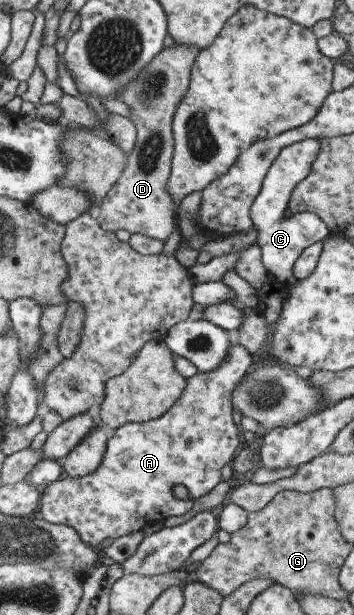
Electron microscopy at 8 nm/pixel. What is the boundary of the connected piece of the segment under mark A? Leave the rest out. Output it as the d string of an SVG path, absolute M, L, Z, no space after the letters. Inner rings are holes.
M235 340L224 362L215 371L195 373L186 379L179 399L162 416L146 422L120 425L106 441L100 464L90 474L56 479L40 490L36 515L47 523L72 527L84 544L99 550L99 543L103 539L114 540L142 529L145 525L162 522L166 517L177 517L189 511L193 499L209 493L220 481L221 467L228 465L235 457L239 434L231 418L232 391L254 360ZM175 485L183 485L192 499L176 499L171 492Z

